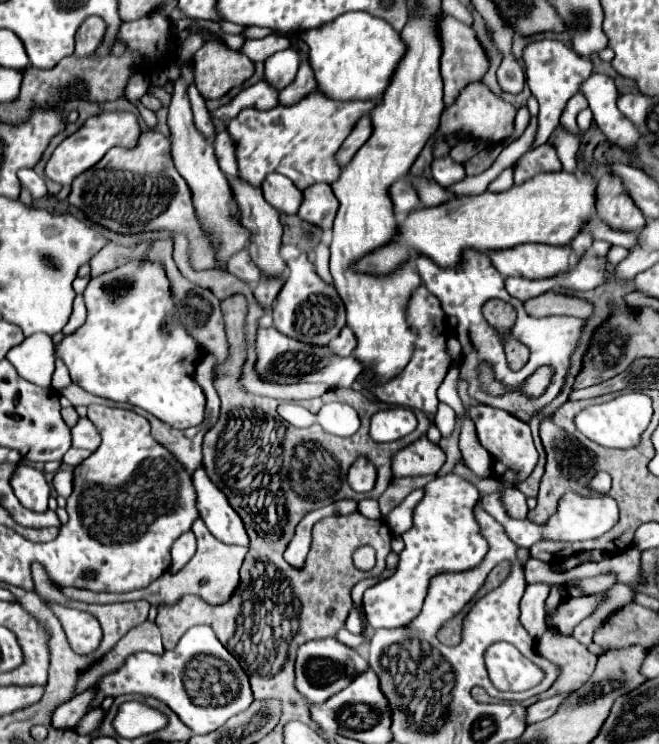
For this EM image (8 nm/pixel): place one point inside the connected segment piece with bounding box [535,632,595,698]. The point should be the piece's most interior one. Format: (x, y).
(577, 663)

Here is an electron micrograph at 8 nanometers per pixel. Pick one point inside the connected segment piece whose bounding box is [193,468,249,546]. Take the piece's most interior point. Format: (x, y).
(222, 521)

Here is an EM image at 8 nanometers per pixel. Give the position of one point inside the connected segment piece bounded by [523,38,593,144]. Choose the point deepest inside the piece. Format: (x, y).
(554, 72)

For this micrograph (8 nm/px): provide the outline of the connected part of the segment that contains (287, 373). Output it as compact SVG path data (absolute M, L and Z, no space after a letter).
M259 328L255 338L255 372L265 382L275 384L297 384L297 382L323 382L329 388L351 388L351 384L361 374L361 364L353 358L337 358L329 352L329 348L313 348L309 344L299 344L299 340L291 340L277 332L275 328Z

